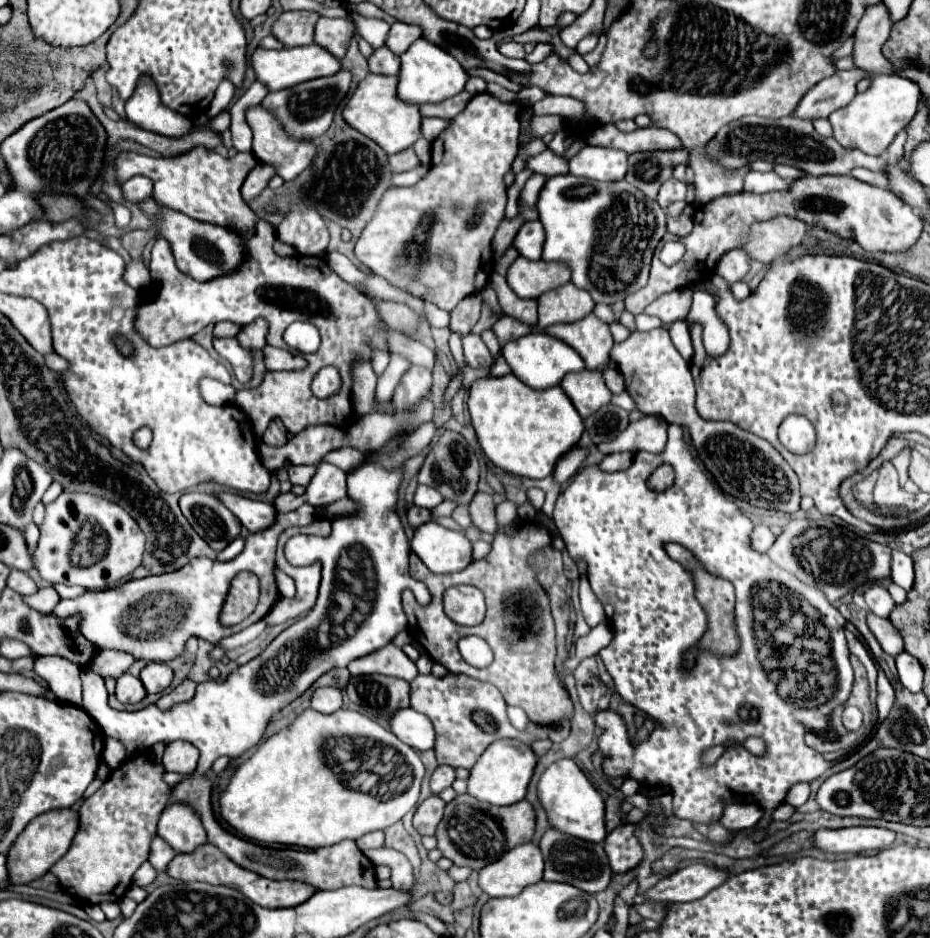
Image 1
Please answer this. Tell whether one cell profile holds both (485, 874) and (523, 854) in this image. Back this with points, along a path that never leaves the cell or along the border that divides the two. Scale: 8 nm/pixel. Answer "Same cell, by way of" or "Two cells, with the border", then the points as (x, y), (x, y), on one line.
Same cell, by way of (504, 865)

